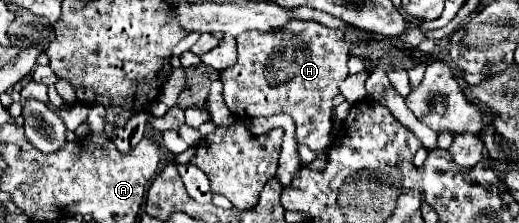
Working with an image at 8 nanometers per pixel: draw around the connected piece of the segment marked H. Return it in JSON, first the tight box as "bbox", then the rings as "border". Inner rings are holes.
{"bbox":[220,21,350,151],"border":[[[290,21],[290,25],[286,25],[286,29],[280,29],[278,33],[242,33],[238,35],[236,39],[236,45],[238,45],[238,59],[232,67],[228,69],[222,69],[220,71],[220,81],[224,85],[224,103],[226,107],[238,115],[238,117],[270,117],[270,115],[276,115],[276,113],[288,113],[292,119],[294,119],[294,125],[296,125],[296,139],[298,143],[302,145],[308,145],[312,151],[322,151],[330,145],[330,129],[332,129],[332,99],[338,95],[338,83],[348,75],[348,57],[350,57],[350,47],[346,43],[346,35],[344,31],[340,29],[330,29],[326,25],[320,25],[316,21]]]}

